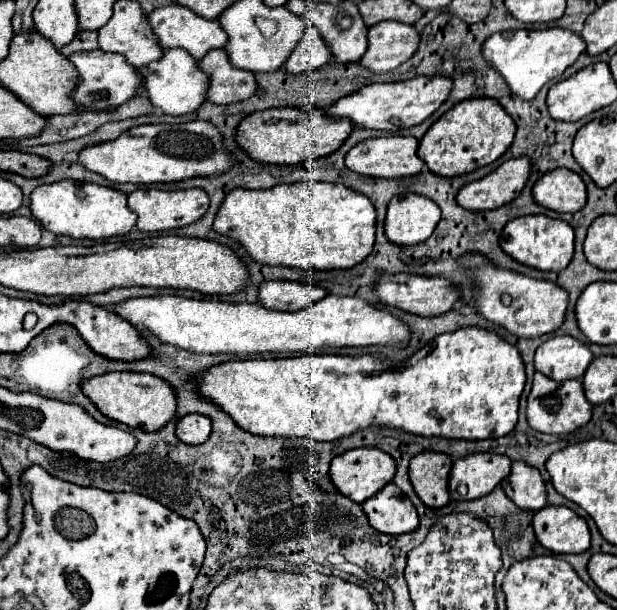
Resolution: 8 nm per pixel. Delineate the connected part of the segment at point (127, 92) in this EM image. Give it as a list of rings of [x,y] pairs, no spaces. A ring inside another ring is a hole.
[[[100,50],[74,52],[68,56],[68,60],[74,64],[78,72],[78,84],[70,98],[74,100],[74,104],[78,104],[80,110],[106,110],[108,106],[118,108],[120,104],[136,96],[136,88],[142,82],[138,70],[126,64],[120,54],[106,54]]]

